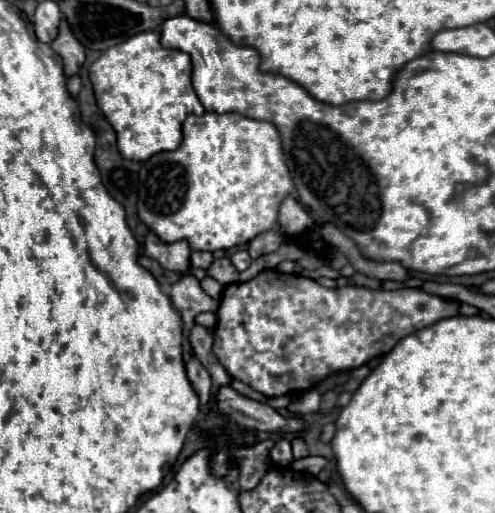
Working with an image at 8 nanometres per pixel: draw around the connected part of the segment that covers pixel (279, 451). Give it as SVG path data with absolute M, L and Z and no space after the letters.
M281 438L275 446L273 446L273 456L275 456L275 460L271 460L272 462L279 462L279 464L291 464L291 444L289 444L289 440L285 440L285 438Z

